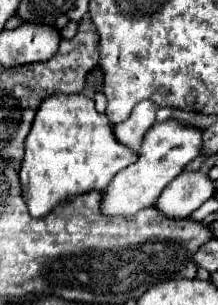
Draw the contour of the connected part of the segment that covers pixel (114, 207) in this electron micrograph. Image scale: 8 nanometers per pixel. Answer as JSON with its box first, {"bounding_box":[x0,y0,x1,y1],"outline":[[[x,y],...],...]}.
{"bounding_box":[100,120,202,216],"outline":[[[174,120],[152,124],[152,130],[144,136],[144,142],[138,150],[138,160],[130,164],[128,168],[120,170],[112,182],[108,184],[108,190],[102,192],[102,204],[100,212],[106,216],[130,216],[144,208],[154,206],[160,192],[184,170],[184,166],[200,156],[202,148],[202,132],[196,128],[180,126]]]}

